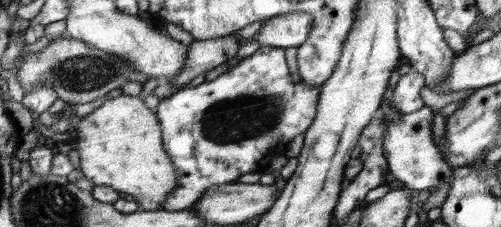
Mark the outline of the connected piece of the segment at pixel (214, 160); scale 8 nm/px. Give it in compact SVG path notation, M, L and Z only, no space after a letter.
M261 45L253 55L244 58L214 80L180 88L178 92L159 101L156 111L161 132L164 133L165 150L169 152L179 173L179 185L164 205L168 211L190 209L214 185L237 182L245 173L261 171L272 157L285 153L294 137L305 135L313 126L321 90L314 84L296 83L290 79L285 50Z

